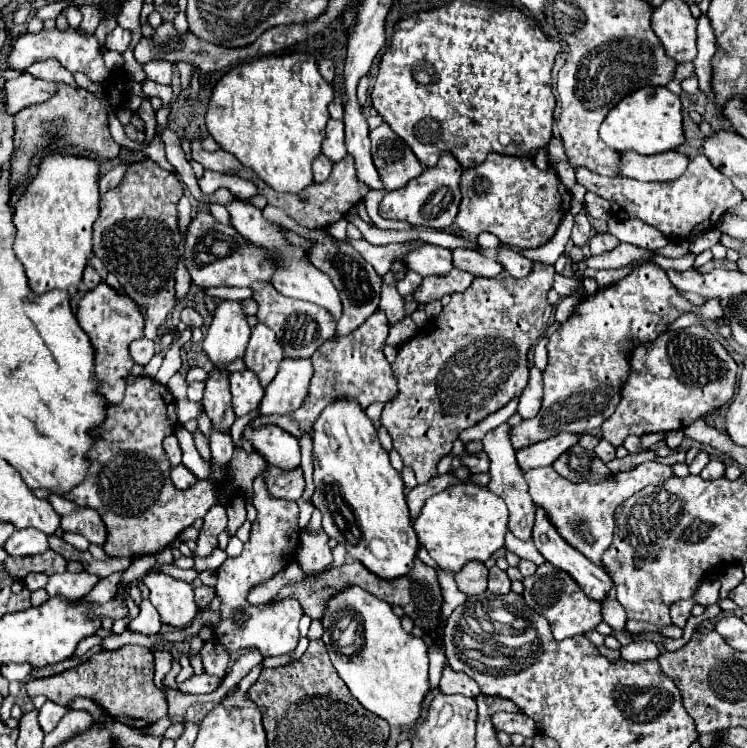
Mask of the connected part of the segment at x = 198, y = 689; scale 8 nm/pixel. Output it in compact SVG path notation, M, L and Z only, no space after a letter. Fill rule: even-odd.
M200 674L200 676L192 676L192 678L184 680L182 684L178 684L178 688L184 694L206 694L206 692L214 692L218 688L218 684L220 684L220 678Z

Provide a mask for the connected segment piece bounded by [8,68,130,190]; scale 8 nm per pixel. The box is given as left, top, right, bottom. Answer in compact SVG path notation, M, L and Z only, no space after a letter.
M124 68L112 70L104 80L100 96L86 88L72 88L66 82L58 82L58 92L44 104L28 106L14 116L14 152L10 158L10 190L16 190L28 176L28 168L36 154L94 154L102 160L114 160L120 154L120 146L114 142L108 128L108 114L124 106L130 76Z

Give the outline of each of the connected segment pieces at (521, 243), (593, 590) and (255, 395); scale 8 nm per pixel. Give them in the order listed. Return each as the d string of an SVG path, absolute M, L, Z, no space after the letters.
M488 154L482 164L464 170L460 188L462 202L456 226L470 236L492 232L500 238L500 242L518 250L544 246L556 234L556 228L570 210L572 200L572 194L560 182L556 170L540 170L532 156Z
M536 508L536 520L534 520L534 534L532 540L538 548L538 552L554 566L560 566L566 570L584 590L586 596L594 600L602 600L608 590L612 588L610 578L606 576L604 570L596 568L586 556L582 556L576 548L566 544L562 536L558 536L558 530L554 524L550 524L546 510Z
M232 372L230 374L230 388L232 388L232 406L236 416L246 416L260 406L264 396L264 388L254 372Z

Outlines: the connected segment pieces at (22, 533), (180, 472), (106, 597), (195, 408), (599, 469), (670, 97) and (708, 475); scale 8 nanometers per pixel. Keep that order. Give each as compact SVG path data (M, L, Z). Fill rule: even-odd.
M24 528L24 530L16 530L6 540L4 548L10 556L34 556L40 552L48 552L50 542L44 532L38 532L36 528Z
M180 464L178 468L172 468L172 482L174 482L176 488L186 490L186 488L194 486L198 482L198 478L184 464Z
M123 571L116 572L110 576L103 578L98 584L92 589L92 592L84 598L77 600L77 602L90 602L103 604L110 601L117 594L117 585Z
M178 400L176 412L178 412L180 424L186 424L190 420L198 420L202 416L204 408L202 408L202 404L196 404L196 402L190 402L190 400Z
M580 444L566 450L554 464L554 470L570 482L600 482L612 476L606 462L594 456L594 450L586 450Z
M662 86L636 90L608 112L606 120L600 126L600 138L616 152L634 150L638 154L650 156L676 150L684 142L680 98Z
M712 460L712 462L700 472L700 476L702 476L704 480L716 480L716 478L722 478L724 472L726 472L726 466L724 466L722 462L718 462L718 460Z

